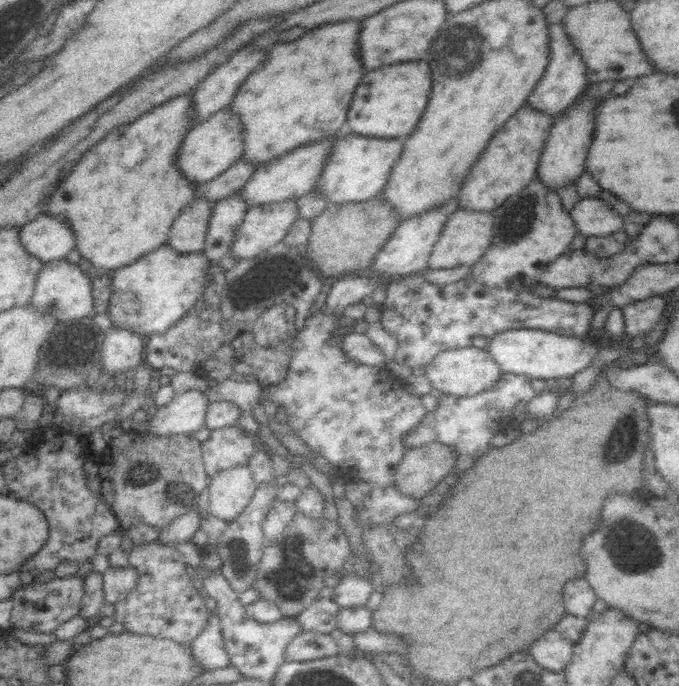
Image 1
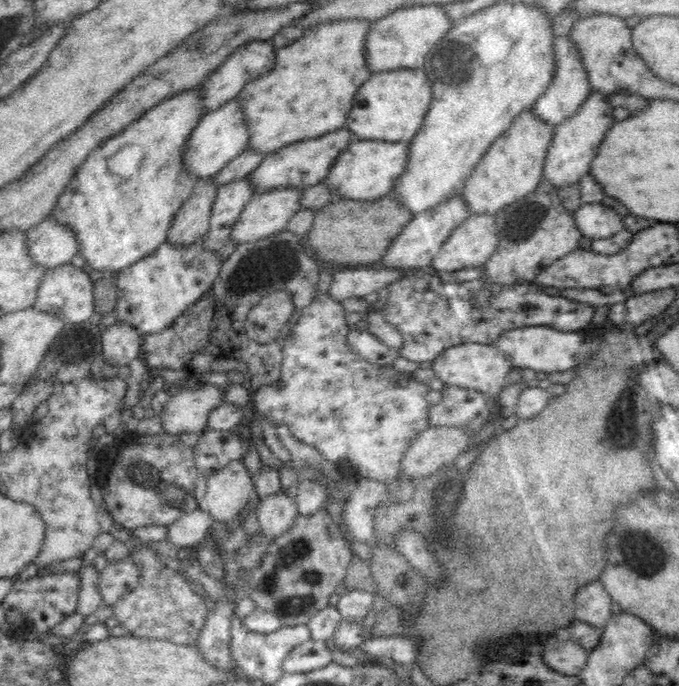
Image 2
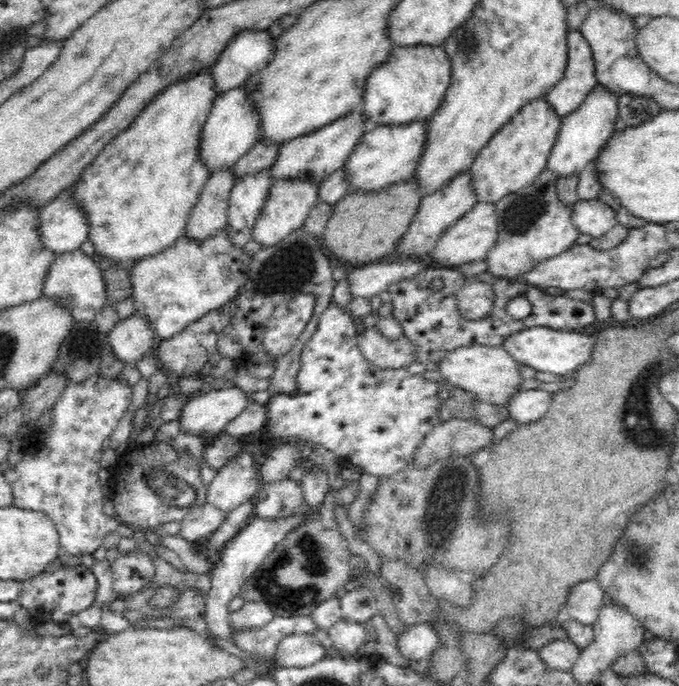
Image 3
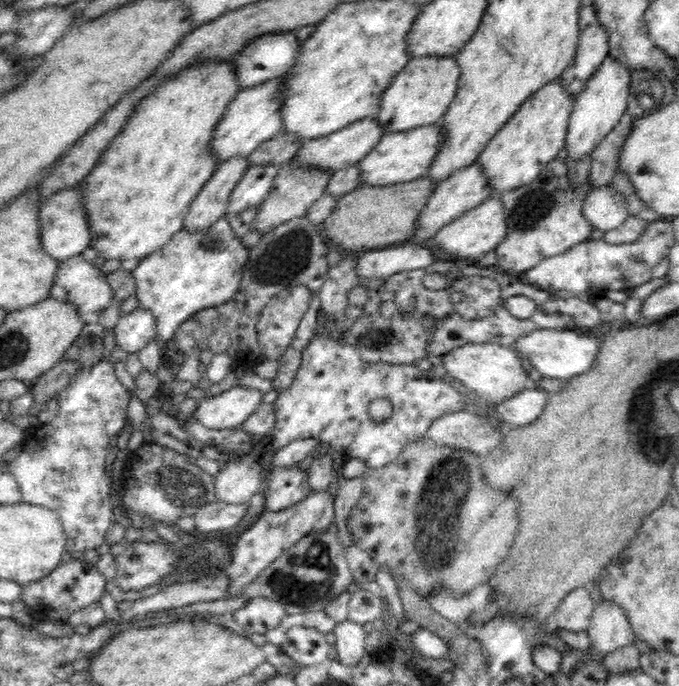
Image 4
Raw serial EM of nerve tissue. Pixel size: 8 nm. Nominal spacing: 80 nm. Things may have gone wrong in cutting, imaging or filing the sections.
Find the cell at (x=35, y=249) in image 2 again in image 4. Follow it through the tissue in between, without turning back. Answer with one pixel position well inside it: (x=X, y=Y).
(x=64, y=229)

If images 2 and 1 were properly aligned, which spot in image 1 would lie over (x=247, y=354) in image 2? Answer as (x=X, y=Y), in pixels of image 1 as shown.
(x=256, y=356)

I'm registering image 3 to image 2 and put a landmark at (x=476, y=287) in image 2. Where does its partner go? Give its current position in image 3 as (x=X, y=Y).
(x=469, y=284)

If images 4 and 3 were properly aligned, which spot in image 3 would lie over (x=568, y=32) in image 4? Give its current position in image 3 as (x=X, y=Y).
(x=563, y=47)

